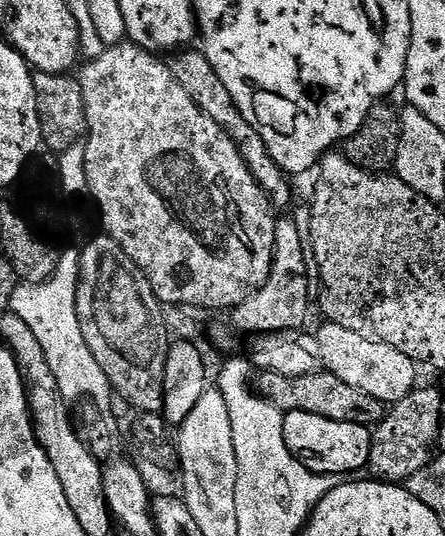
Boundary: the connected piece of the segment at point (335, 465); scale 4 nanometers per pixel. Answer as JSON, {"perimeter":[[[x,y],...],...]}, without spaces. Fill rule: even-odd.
{"perimeter":[[[286,412],[283,422],[283,438],[289,452],[307,470],[318,476],[344,477],[345,472],[357,472],[369,463],[373,449],[373,432],[366,425],[351,422],[335,422],[319,414]]]}

